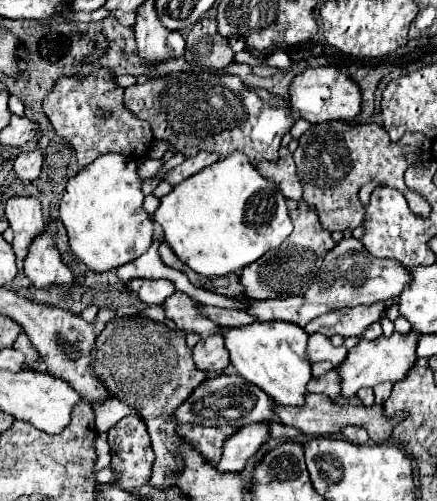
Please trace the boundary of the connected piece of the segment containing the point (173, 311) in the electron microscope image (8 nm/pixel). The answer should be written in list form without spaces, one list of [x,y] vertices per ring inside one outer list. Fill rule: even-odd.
[[[175,291],[171,297],[167,297],[161,307],[165,309],[165,317],[171,319],[185,333],[197,333],[197,335],[219,333],[219,325],[201,317],[197,313],[197,301],[181,291]]]

